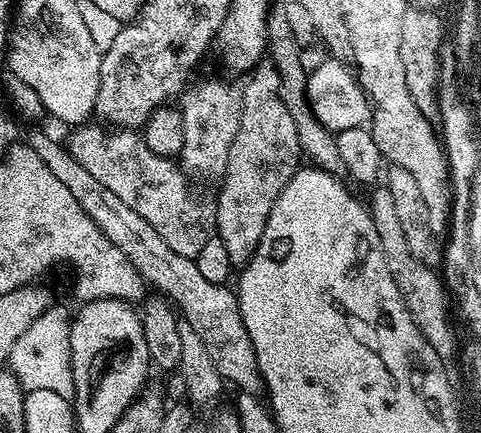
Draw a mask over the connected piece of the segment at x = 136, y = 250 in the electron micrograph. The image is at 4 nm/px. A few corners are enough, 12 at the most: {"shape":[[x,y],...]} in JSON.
{"shape":[[61,143],[27,144],[207,347],[240,392],[263,387],[236,292],[200,275]]}

